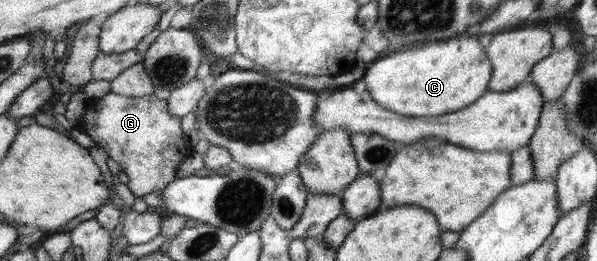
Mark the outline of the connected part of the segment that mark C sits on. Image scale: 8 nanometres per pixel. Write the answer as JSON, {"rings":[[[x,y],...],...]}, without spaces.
{"rings":[[[463,33],[460,36],[448,38],[446,41],[434,41],[434,43],[420,44],[420,47],[412,46],[398,51],[390,57],[378,57],[367,66],[363,80],[367,92],[384,109],[388,109],[399,115],[412,118],[425,118],[454,113],[463,107],[474,103],[484,92],[491,78],[492,64],[488,59],[485,49],[478,42],[478,35],[470,36]]]}

